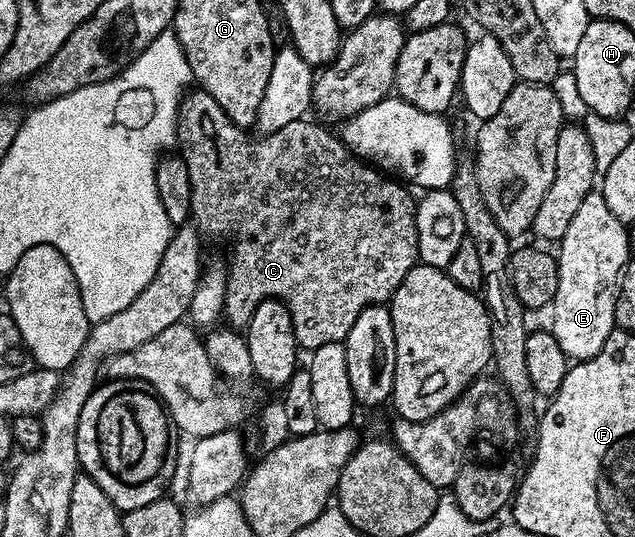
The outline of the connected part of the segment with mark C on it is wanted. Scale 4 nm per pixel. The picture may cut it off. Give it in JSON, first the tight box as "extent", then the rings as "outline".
{"extent":[175,88,419,352],"outline":[[[191,88],[179,100],[175,141],[179,157],[185,160],[185,168],[189,168],[191,218],[194,225],[200,235],[207,237],[208,234],[211,238],[231,238],[231,262],[229,261],[225,304],[223,305],[223,314],[231,321],[228,323],[235,328],[246,328],[253,312],[257,312],[257,304],[261,304],[267,298],[277,298],[289,308],[289,316],[293,320],[293,332],[300,347],[310,352],[321,348],[321,344],[343,342],[349,328],[353,328],[353,320],[361,316],[366,306],[386,303],[401,284],[401,280],[405,280],[407,273],[419,262],[419,249],[417,248],[417,220],[415,219],[417,202],[414,197],[411,199],[407,195],[406,188],[408,187],[402,181],[380,172],[374,165],[364,162],[362,158],[356,158],[338,133],[330,134],[325,127],[307,121],[306,117],[302,117],[293,120],[280,131],[250,138],[247,135],[250,133],[244,127],[233,124],[233,120],[225,116],[221,104],[217,104],[217,100],[209,96],[209,92]]]}

